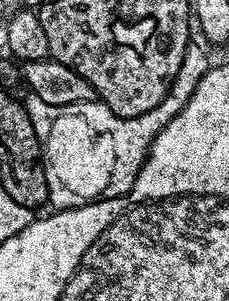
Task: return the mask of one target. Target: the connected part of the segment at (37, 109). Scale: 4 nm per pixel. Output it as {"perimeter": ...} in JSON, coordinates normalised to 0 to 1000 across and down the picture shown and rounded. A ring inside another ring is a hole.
{"perimeter":[[[865,146],[817,153],[808,196],[790,196],[790,236],[773,236],[721,329],[703,329],[668,369],[633,369],[633,382],[520,389],[428,329],[314,349],[218,349],[148,316],[114,326],[118,379],[179,445],[188,565],[205,575],[227,684],[328,694],[445,654],[550,654],[616,568],[668,462],[799,365],[808,342],[825,342],[843,302],[860,302],[860,276],[878,276],[930,213],[926,193],[904,193],[908,166]]]}

